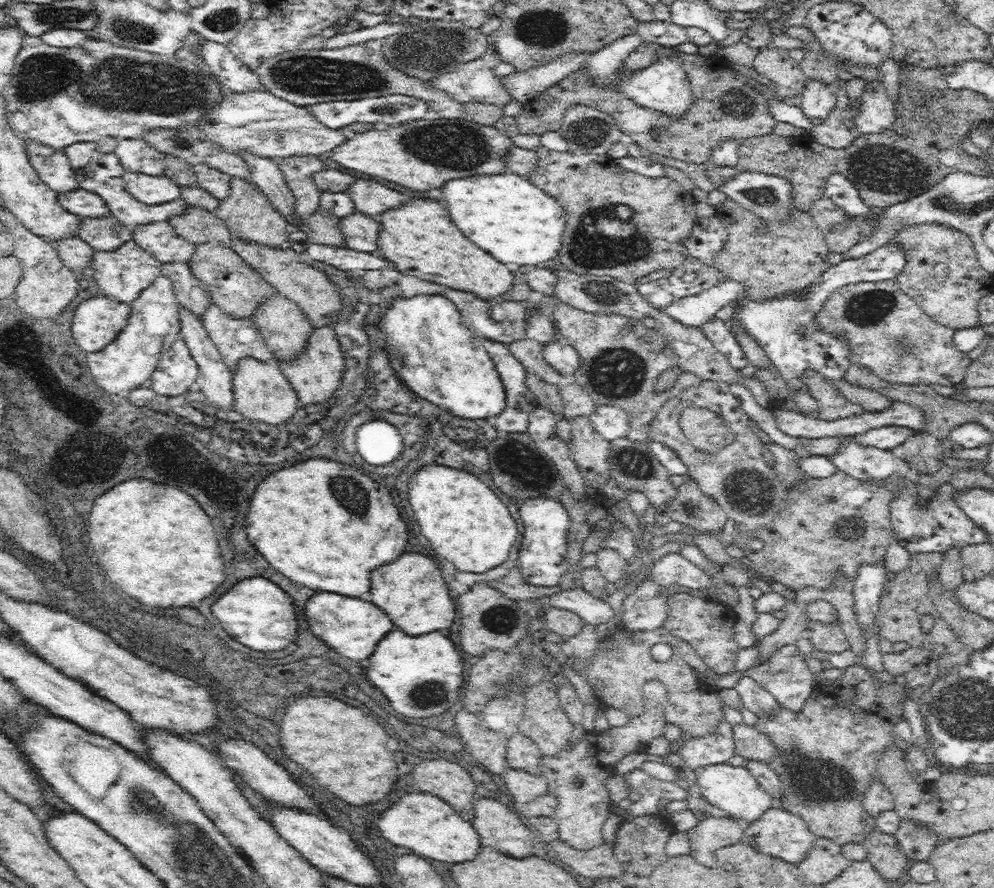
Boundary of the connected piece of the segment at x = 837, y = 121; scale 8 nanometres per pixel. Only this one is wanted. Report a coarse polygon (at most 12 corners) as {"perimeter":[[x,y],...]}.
{"perimeter":[[837,79],[836,110],[810,136],[824,147],[846,148],[855,137],[841,122],[850,103]]}

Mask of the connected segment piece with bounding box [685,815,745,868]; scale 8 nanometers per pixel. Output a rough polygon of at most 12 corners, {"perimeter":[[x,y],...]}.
{"perimeter":[[709,815],[685,832],[689,855],[712,868],[740,842],[743,823]]}

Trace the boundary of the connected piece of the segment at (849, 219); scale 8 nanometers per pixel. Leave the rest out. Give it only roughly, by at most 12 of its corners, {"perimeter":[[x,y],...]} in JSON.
{"perimeter":[[888,207],[844,212],[824,230],[829,251],[843,254],[871,240]]}

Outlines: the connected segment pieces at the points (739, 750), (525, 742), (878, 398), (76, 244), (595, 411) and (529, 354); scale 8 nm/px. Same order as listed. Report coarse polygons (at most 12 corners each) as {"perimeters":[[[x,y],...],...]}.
{"perimeters":[[[753,725],[730,727],[733,754],[767,762],[773,745]],[[516,732],[505,746],[506,769],[540,775],[541,754]],[[825,377],[838,397],[882,410],[892,400],[880,391],[852,384],[845,377]],[[77,234],[50,240],[70,269],[85,271],[93,248]],[[594,405],[586,417],[604,440],[625,436],[628,416],[618,407]],[[537,340],[511,342],[509,349],[526,370],[560,384],[563,374],[544,360]]]}

